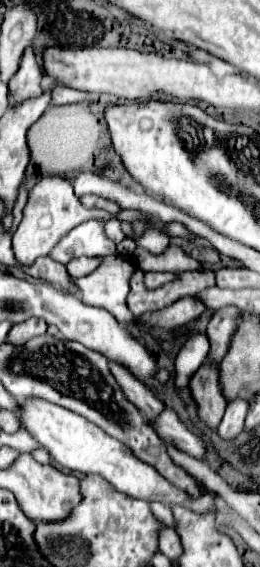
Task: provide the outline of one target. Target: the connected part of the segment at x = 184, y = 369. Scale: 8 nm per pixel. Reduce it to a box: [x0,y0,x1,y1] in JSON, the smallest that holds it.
[175,334,209,390]

